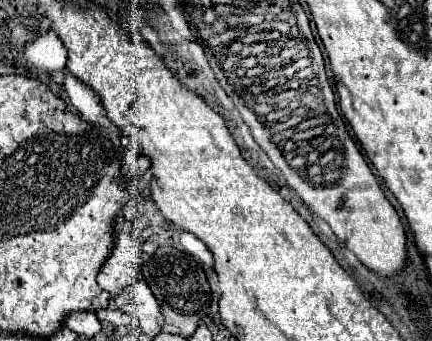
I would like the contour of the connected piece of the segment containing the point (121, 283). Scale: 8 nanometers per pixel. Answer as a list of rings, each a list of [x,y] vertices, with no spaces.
[[[126,216],[114,218],[112,234],[114,248],[98,272],[98,284],[102,290],[116,296],[138,276],[142,266],[142,250],[134,238],[134,224]]]

